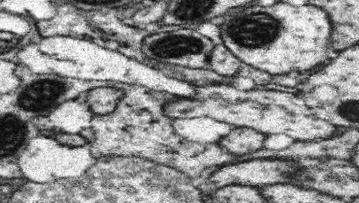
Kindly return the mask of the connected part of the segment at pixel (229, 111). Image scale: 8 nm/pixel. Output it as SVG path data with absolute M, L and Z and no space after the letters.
M204 84L195 86L195 95L178 97L168 100L163 105L163 114L171 118L211 117L224 121L235 128L246 127L268 135L285 134L293 141L316 141L331 139L335 135L335 127L327 121L315 117L305 101L297 95L283 93L277 90L237 90L229 84Z

